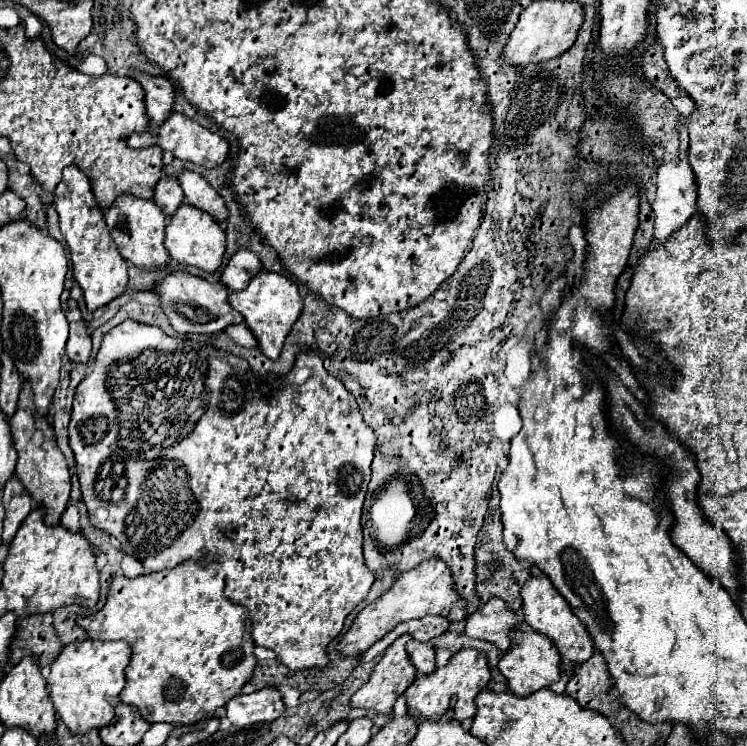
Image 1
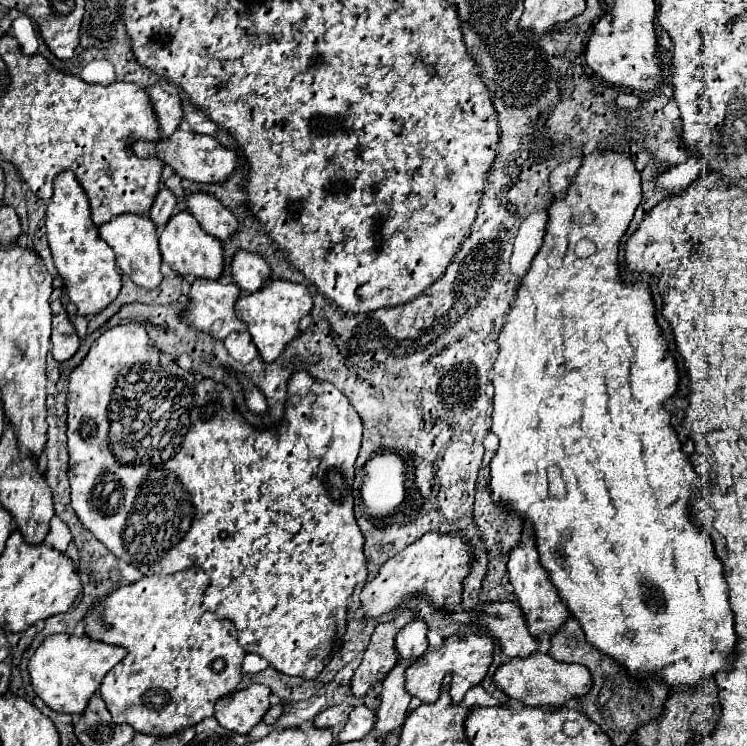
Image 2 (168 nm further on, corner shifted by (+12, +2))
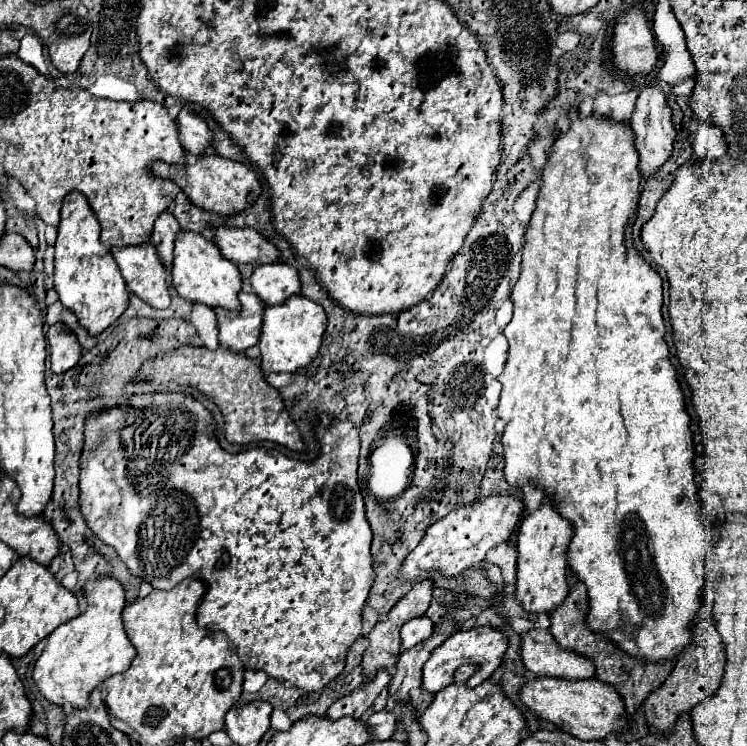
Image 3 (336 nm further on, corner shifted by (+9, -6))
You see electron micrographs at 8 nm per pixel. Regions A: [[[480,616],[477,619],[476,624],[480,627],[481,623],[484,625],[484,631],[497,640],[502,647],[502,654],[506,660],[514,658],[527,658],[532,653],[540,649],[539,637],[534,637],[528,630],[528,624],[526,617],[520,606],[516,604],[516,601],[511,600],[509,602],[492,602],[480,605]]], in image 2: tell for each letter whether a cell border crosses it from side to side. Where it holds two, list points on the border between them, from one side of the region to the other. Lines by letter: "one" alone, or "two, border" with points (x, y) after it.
A: one

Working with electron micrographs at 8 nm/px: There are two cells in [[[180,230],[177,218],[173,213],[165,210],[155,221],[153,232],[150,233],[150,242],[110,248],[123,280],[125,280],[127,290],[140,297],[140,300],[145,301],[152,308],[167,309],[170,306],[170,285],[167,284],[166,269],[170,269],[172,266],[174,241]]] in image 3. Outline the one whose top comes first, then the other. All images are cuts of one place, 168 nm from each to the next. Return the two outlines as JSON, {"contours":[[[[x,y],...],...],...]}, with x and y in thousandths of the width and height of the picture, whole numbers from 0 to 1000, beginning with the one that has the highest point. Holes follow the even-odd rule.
{"contours":[[[[221,282],[207,296],[201,326],[210,332],[214,349],[222,361],[228,361],[233,347],[233,323],[242,304],[232,286]]],[[[201,324],[147,332],[170,389],[207,414],[228,410],[224,363]]]]}

